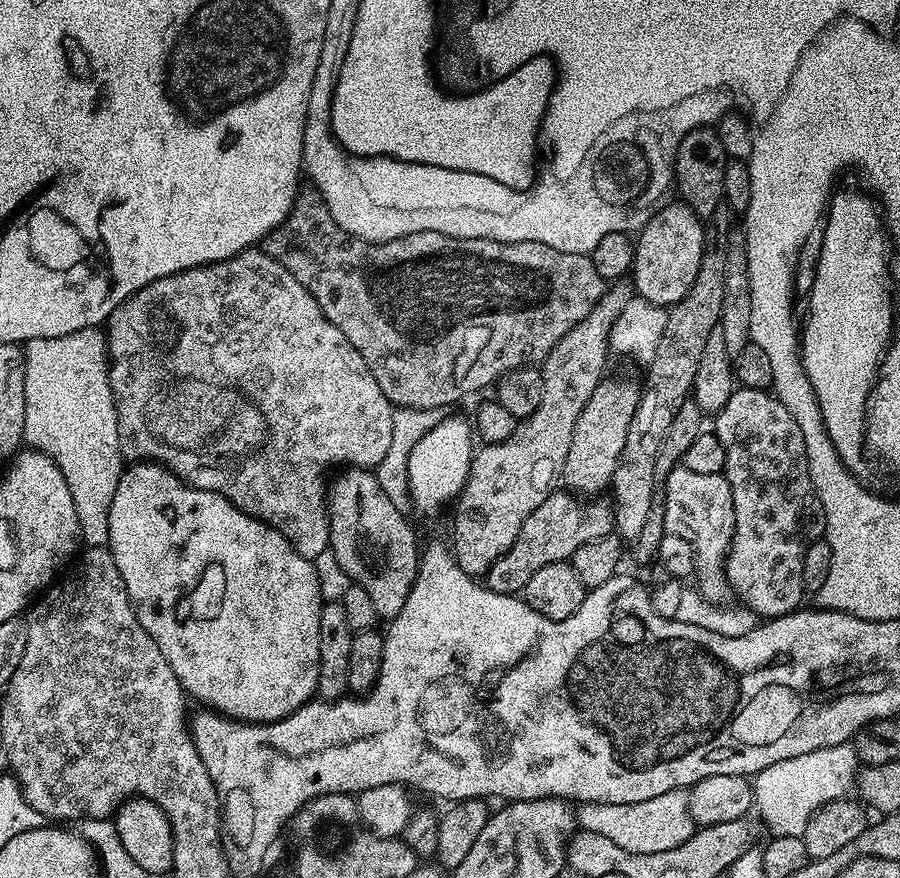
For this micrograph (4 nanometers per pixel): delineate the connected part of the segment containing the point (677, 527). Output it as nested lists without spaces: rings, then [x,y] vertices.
[[[683,466],[676,467],[662,484],[662,505],[664,527],[667,535],[681,536],[690,542],[696,553],[696,572],[700,576],[698,591],[710,604],[723,605],[727,596],[733,595],[728,579],[724,577],[724,561],[728,559],[728,549],[732,547],[732,535],[736,533],[736,498],[728,477],[723,474],[698,474]]]

